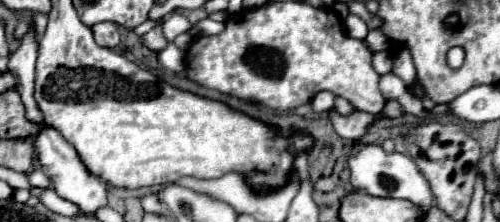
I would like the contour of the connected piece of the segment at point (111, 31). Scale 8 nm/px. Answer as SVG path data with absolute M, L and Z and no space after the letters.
M99 23L99 25L93 27L93 33L95 33L95 41L101 47L107 47L107 49L119 47L119 27L117 25Z

